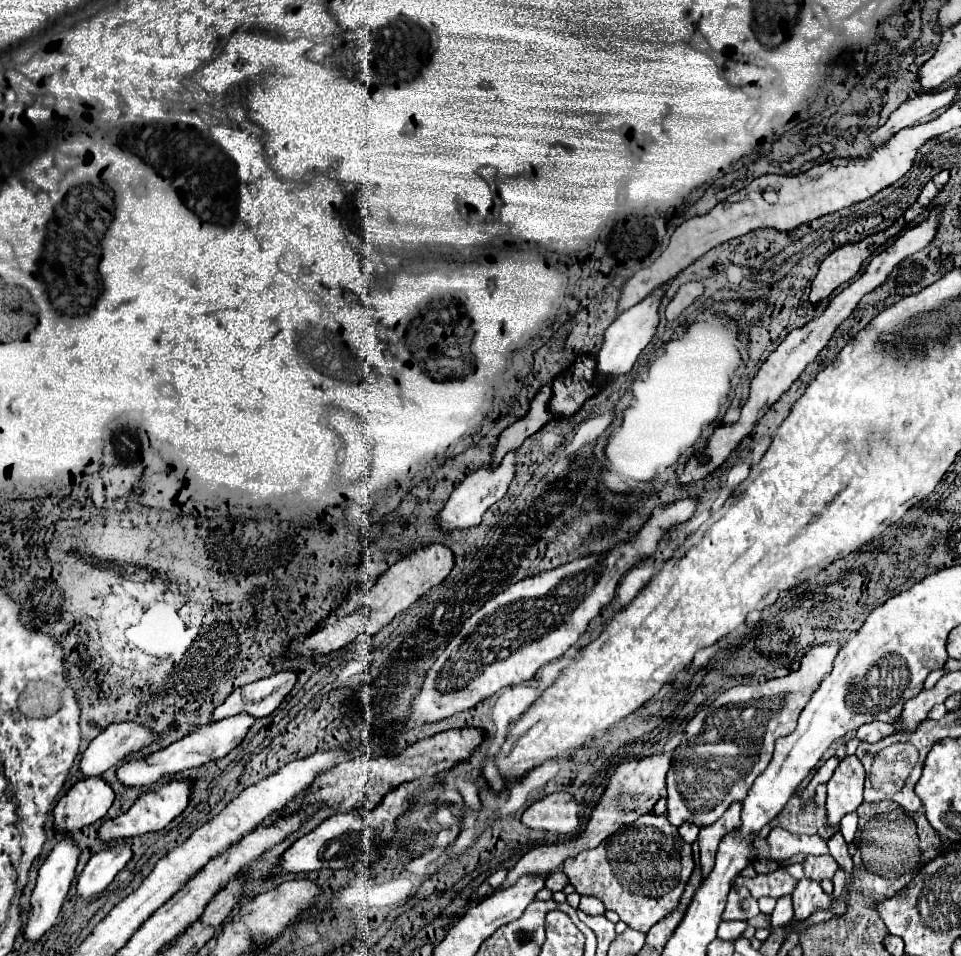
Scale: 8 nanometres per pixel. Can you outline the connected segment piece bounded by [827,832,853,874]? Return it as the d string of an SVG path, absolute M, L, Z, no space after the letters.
M835 832L835 836L831 836L831 840L827 840L827 846L829 846L829 854L839 862L841 868L845 868L847 874L851 874L853 870L853 860L847 852L847 842L843 838L841 832Z

